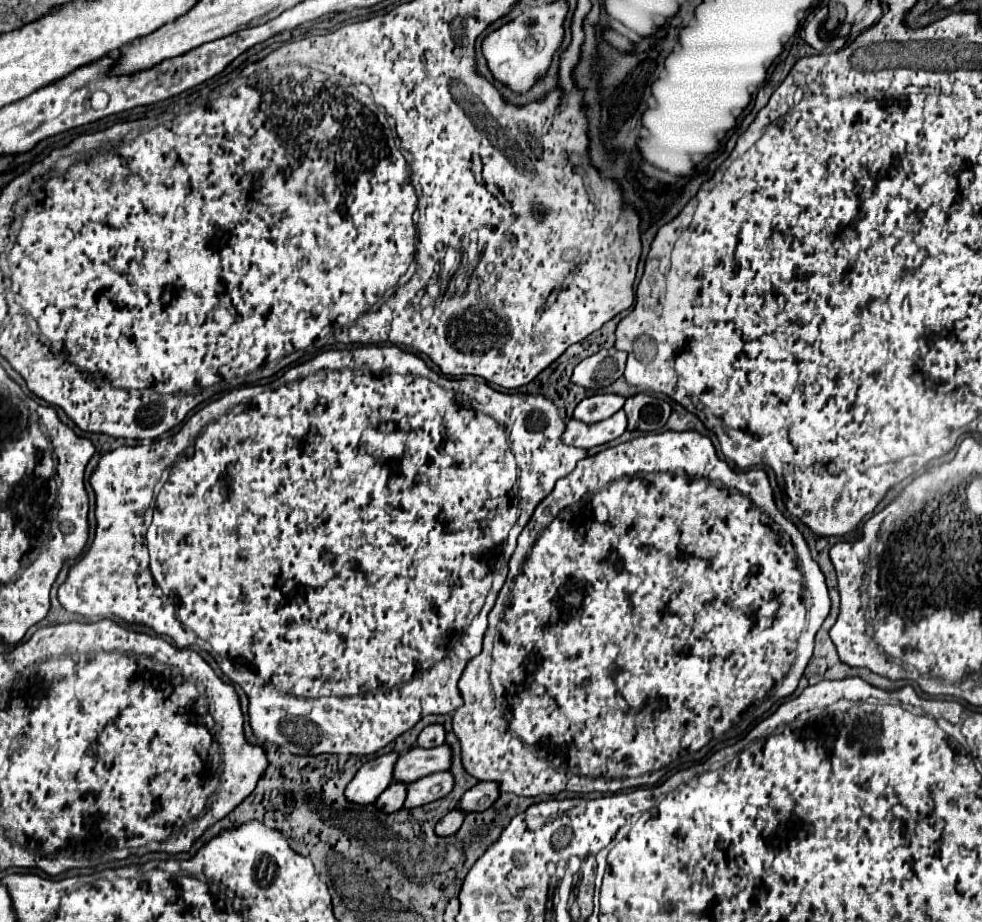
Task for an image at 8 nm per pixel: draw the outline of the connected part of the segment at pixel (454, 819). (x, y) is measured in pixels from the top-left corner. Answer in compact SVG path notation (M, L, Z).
M454 809L454 811L446 813L446 815L436 823L434 833L436 833L438 837L450 837L450 835L454 835L454 833L460 829L462 819L464 819L464 813L460 813L460 809Z

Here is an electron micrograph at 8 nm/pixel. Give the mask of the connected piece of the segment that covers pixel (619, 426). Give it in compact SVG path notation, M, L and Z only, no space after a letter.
M620 409L610 419L604 419L600 423L592 423L592 425L570 419L568 427L564 431L564 443L582 447L582 449L592 449L592 447L618 439L624 431L626 431L626 415Z

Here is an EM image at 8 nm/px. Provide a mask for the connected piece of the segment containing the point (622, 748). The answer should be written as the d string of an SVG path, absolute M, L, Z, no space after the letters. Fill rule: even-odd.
M696 431L647 433L646 435L642 435L642 437L630 439L630 441L626 441L626 443L608 447L608 449L604 449L604 451L592 455L592 457L582 459L568 477L564 477L564 479L560 479L560 481L556 483L554 491L536 507L532 519L530 519L528 525L522 529L522 533L520 533L520 537L518 537L518 547L516 547L516 551L514 551L514 555L512 555L508 563L509 572L506 583L504 583L504 587L502 587L498 594L494 609L492 609L490 615L488 615L488 629L486 629L486 635L484 635L482 653L466 665L466 669L464 669L464 673L462 673L462 677L460 677L458 689L460 689L460 695L462 695L462 699L464 699L464 705L462 705L460 709L456 709L456 713L452 715L452 729L454 729L454 735L456 735L458 741L460 741L460 749L462 749L460 757L462 757L462 765L464 765L464 769L466 769L466 773L470 773L472 777L476 777L478 781L496 781L498 787L500 787L500 793L514 793L514 795L522 795L522 797L558 795L558 793L562 793L562 791L570 791L570 793L592 793L592 791L598 791L598 793L616 793L616 791L634 789L634 787L642 787L642 785L654 785L654 783L658 783L664 775L668 775L670 771L676 771L676 769L686 767L688 763L692 763L692 761L694 761L694 755L696 755L702 747L706 747L712 739L722 737L726 731L730 731L732 727L736 727L736 725L742 721L742 715L744 715L750 707L756 707L756 709L754 709L754 715L760 717L760 715L762 715L764 711L768 711L776 701L792 695L792 693L796 691L796 687L798 687L798 681L800 681L800 677L802 677L802 673L804 673L810 657L812 657L814 635L818 633L818 629L822 627L824 619L826 619L828 613L830 613L830 597L828 597L828 587L826 587L826 583L824 583L824 573L820 571L818 563L812 559L804 535L802 535L802 533L796 529L796 525L790 523L790 521L784 521L786 525L790 525L790 527L784 531L784 527L778 525L772 517L784 517L784 515L782 515L782 513L776 509L776 505L774 505L774 493L772 493L772 487L770 487L770 481L768 481L766 471L764 471L764 469L750 469L750 471L736 471L736 473L734 473L734 471L728 467L726 461L718 459L712 441L710 441L706 435L700 435L700 433L696 433ZM676 469L686 471L690 477L688 477L686 473L640 473L640 471L676 471ZM692 477L710 479L712 485L696 485L696 481L692 481ZM578 501L580 501L580 505L576 505L576 509L568 509L568 513L560 513L562 509L578 503Z

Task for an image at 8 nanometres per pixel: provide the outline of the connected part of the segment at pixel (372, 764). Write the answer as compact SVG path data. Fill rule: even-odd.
M386 753L384 757L376 757L360 767L356 777L348 783L344 795L350 803L370 805L378 799L378 795L392 783L392 769L398 759L398 753Z

